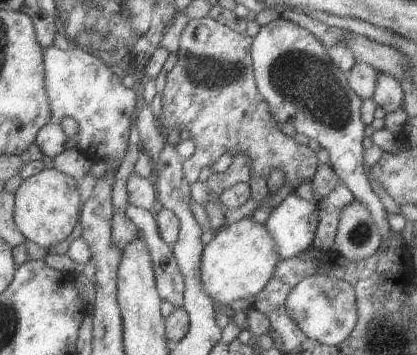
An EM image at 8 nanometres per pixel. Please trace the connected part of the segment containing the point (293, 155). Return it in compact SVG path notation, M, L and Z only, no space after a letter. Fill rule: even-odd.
M211 17L191 19L183 29L180 38L177 64L167 73L162 92L162 112L159 116L161 130L188 130L195 144L195 151L184 159L184 173L193 184L199 180L203 166L210 167L221 154L245 155L250 160L250 176L259 176L266 180L269 173L278 170L283 175L283 184L295 190L299 184L310 181L319 162L316 152L307 145L297 143L279 129L278 122L271 116L266 101L259 92L255 80L255 68L251 46L253 39L245 33L238 33Z

